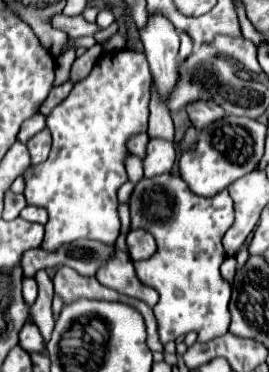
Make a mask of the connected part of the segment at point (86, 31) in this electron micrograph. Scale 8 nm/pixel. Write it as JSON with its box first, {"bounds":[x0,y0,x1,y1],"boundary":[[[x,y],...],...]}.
{"bounds":[52,16,100,38],"boundary":[[[54,16],[52,18],[54,28],[64,30],[70,38],[80,38],[80,36],[94,36],[96,32],[100,32],[98,24],[90,24],[86,22],[82,16]]]}

